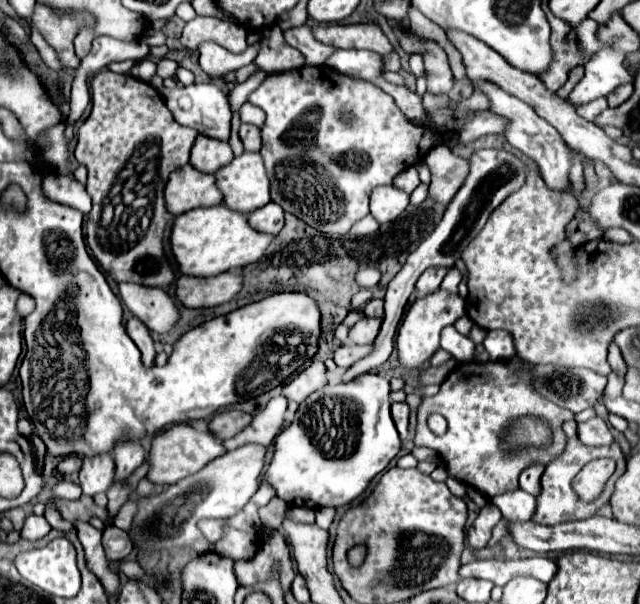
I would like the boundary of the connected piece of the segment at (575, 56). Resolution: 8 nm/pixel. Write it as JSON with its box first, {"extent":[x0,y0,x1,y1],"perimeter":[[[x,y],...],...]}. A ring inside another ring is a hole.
{"extent":[542,22,592,92],"perimeter":[[[564,22],[562,26],[552,26],[552,36],[550,36],[550,44],[554,48],[554,62],[550,66],[550,72],[546,72],[542,78],[542,82],[556,92],[560,86],[564,86],[568,72],[574,66],[584,66],[586,60],[590,60],[592,54],[586,54],[580,50],[576,40],[566,40],[570,32],[570,26]]]}

